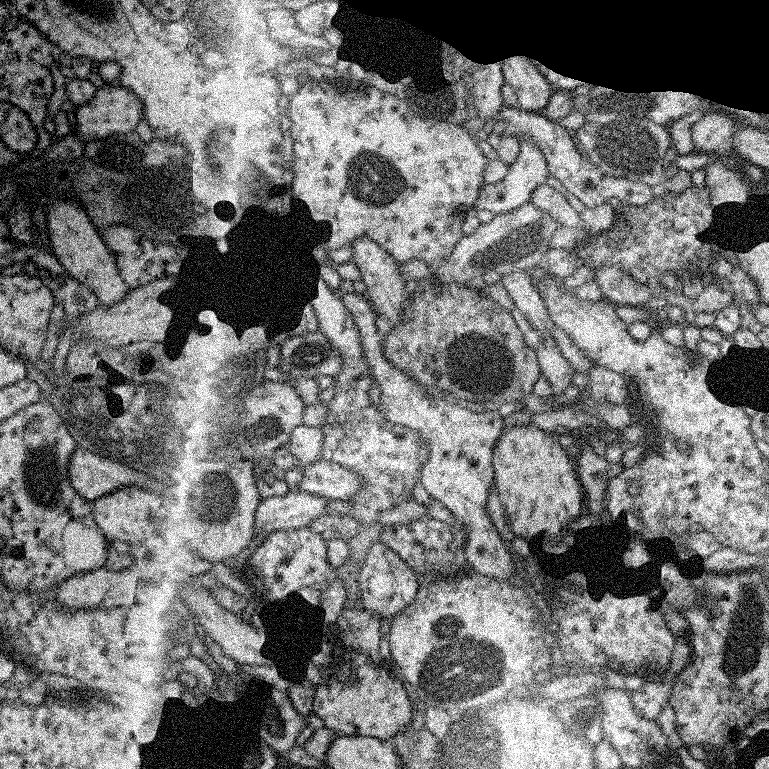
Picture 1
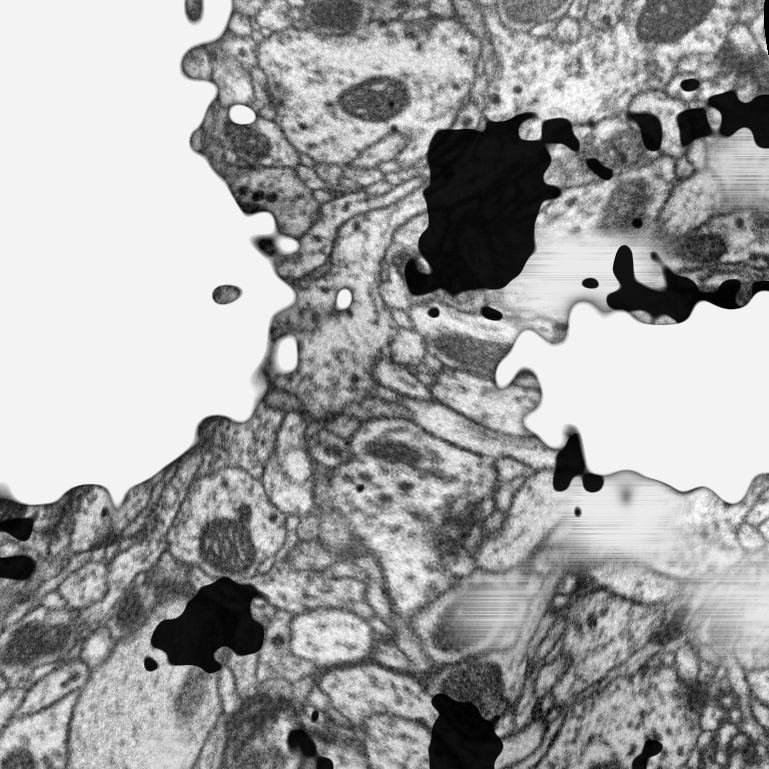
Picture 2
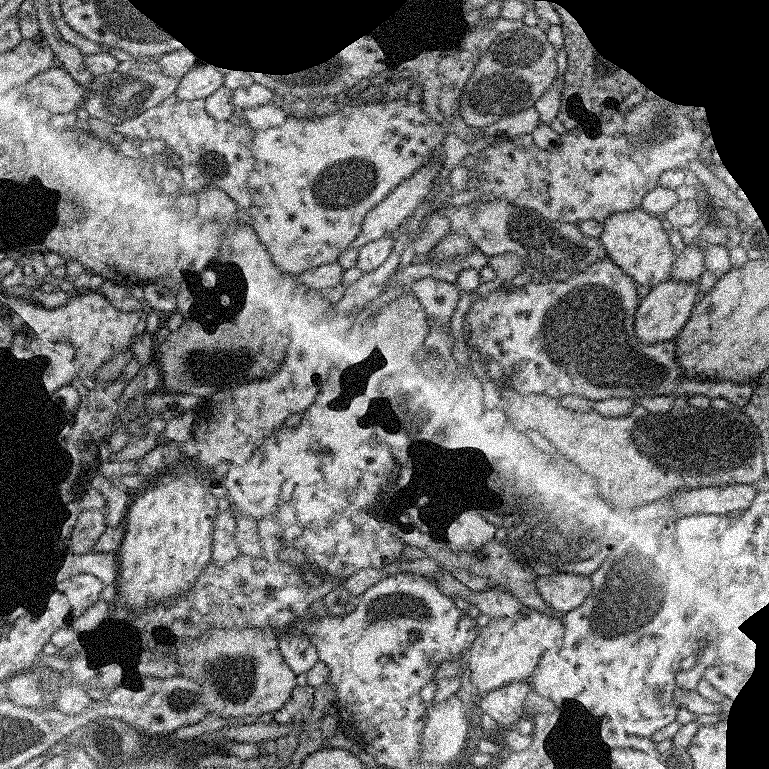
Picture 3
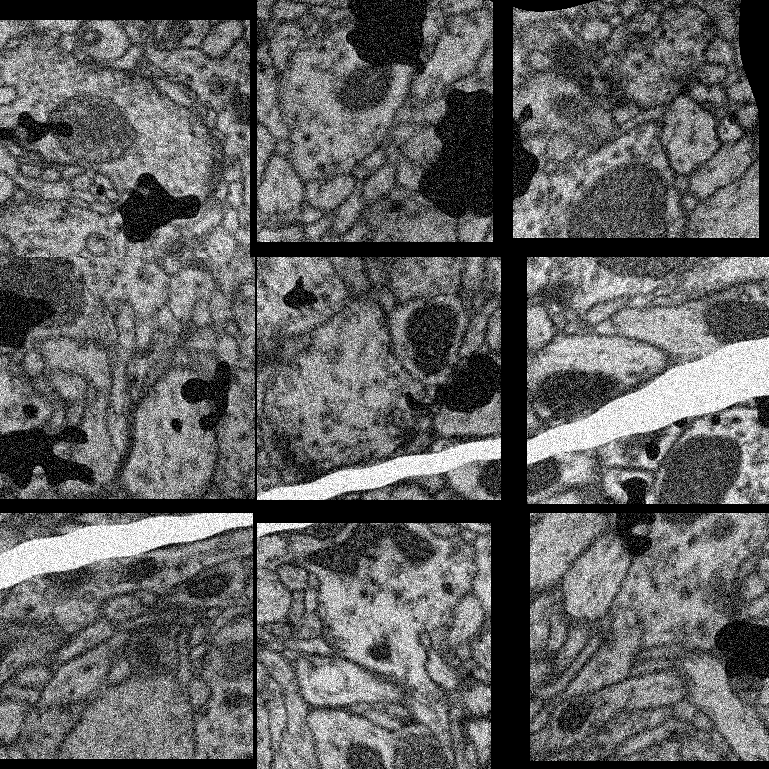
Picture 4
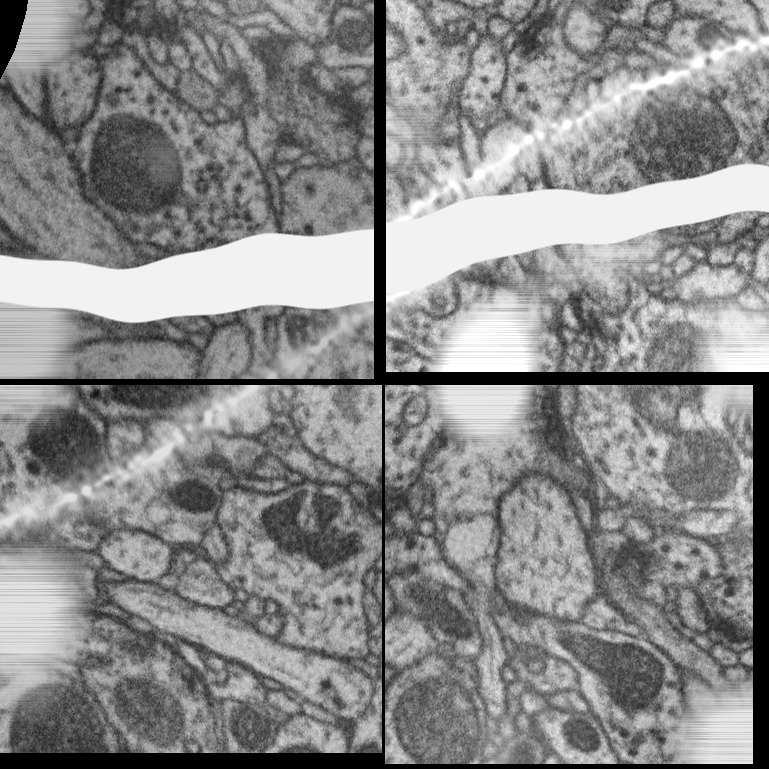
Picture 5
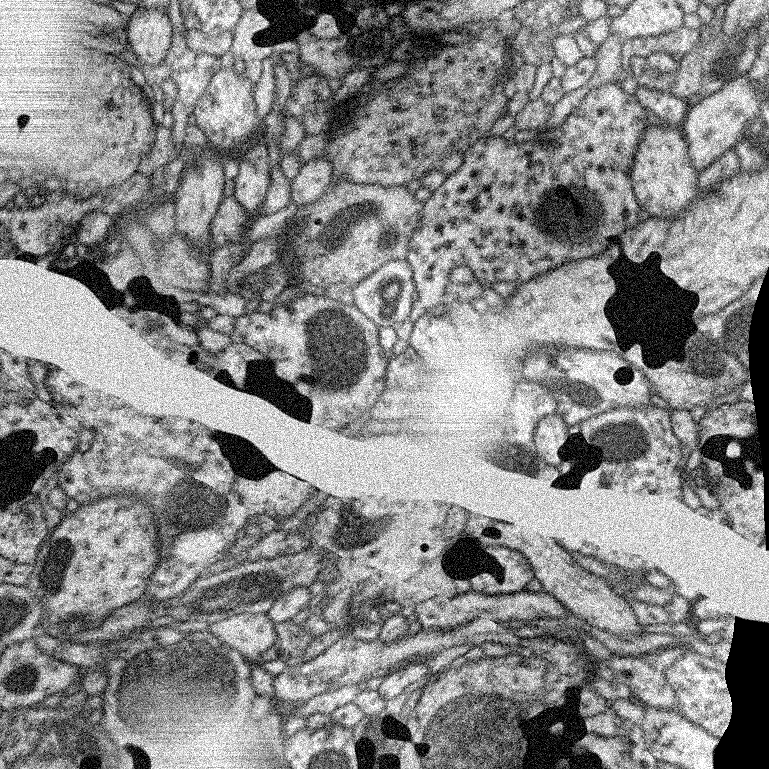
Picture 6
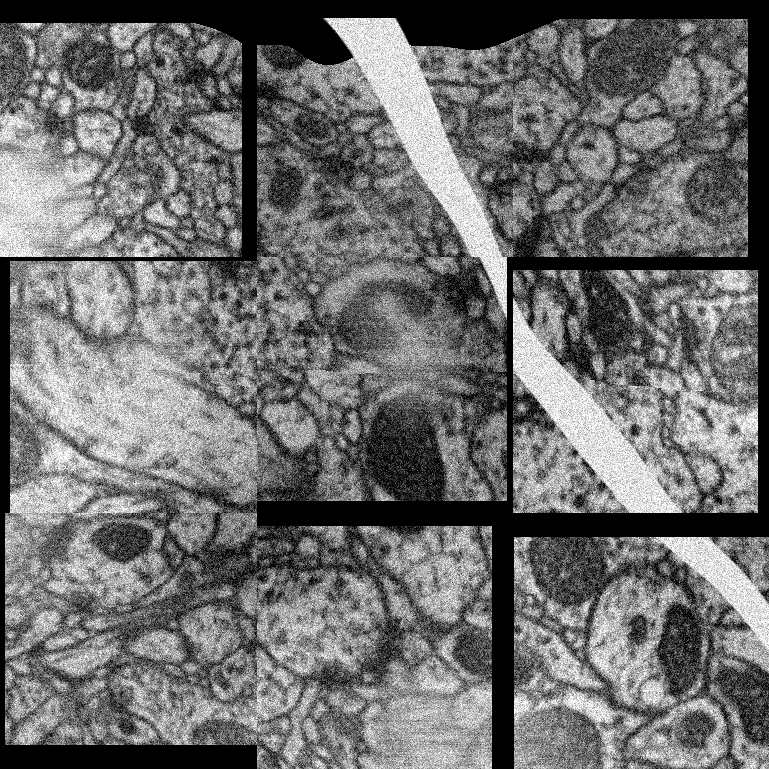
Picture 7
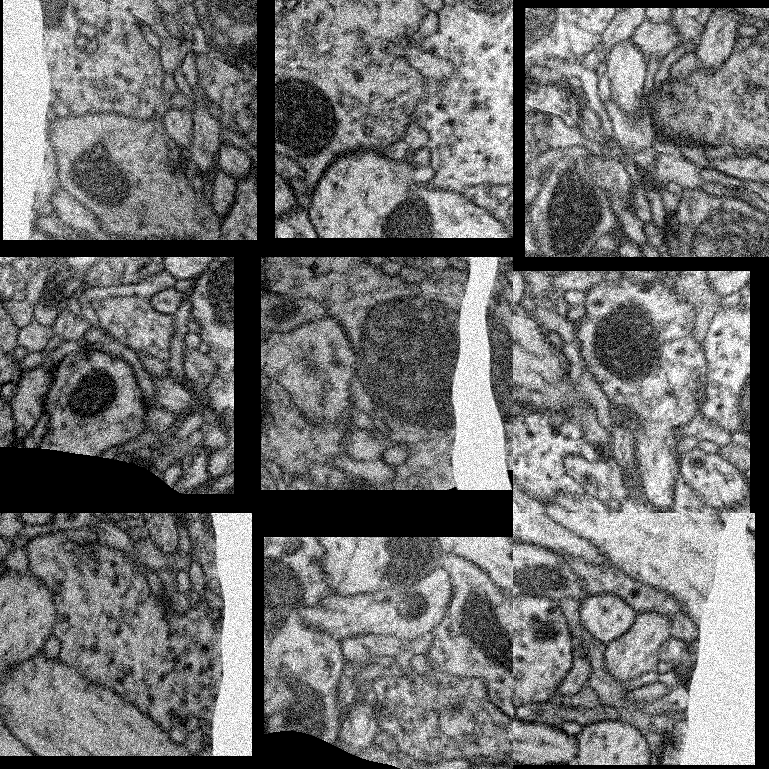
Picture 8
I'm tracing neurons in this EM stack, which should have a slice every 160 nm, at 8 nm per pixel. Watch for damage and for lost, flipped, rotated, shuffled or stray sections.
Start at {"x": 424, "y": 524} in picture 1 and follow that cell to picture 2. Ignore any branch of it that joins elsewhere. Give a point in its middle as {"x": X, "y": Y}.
{"x": 251, "y": 438}

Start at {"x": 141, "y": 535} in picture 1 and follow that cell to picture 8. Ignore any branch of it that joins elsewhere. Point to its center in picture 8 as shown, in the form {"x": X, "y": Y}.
{"x": 613, "y": 754}

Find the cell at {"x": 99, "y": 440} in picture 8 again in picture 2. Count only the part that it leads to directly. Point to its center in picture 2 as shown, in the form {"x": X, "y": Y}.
{"x": 382, "y": 689}

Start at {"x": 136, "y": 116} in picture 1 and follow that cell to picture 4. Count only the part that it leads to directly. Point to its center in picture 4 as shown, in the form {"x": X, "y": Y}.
{"x": 689, "y": 135}

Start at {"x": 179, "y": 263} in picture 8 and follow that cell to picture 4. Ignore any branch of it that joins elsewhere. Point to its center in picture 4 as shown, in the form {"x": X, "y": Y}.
{"x": 261, "y": 599}

